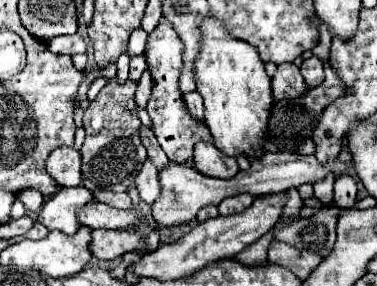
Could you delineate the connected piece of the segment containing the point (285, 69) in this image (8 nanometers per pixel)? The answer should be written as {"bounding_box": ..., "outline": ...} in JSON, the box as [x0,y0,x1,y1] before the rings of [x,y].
{"bounding_box":[271,63,307,99],"outline":[[[281,63],[277,67],[275,77],[271,79],[271,89],[275,99],[297,99],[297,95],[305,95],[307,87],[303,85],[303,77],[299,67],[293,63]]]}

